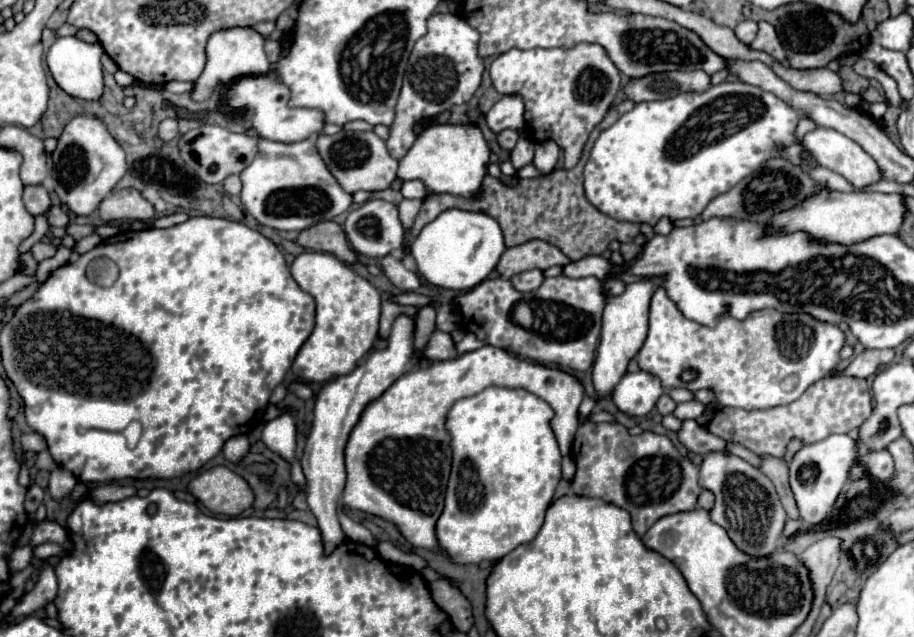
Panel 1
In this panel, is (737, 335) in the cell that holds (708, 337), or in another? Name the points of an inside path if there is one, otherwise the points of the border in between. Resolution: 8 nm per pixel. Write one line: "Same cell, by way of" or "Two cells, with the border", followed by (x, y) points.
Same cell, by way of (721, 331)

